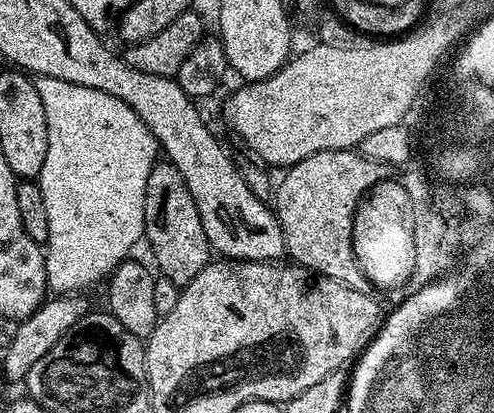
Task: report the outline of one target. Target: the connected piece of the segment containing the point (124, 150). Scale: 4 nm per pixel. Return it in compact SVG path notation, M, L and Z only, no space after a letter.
M45 75L35 76L38 97L42 97L42 109L46 109L46 125L48 126L48 144L46 145L46 162L42 165L42 173L38 180L42 198L46 200L46 217L50 217L50 237L46 244L44 264L49 288L56 295L74 295L87 292L87 287L95 283L103 284L116 266L133 254L132 246L144 239L144 230L140 227L140 175L124 175L124 163L132 167L132 171L140 171L140 143L112 143L112 95L102 93L98 89L90 89L86 85L74 85L70 81L58 81Z

